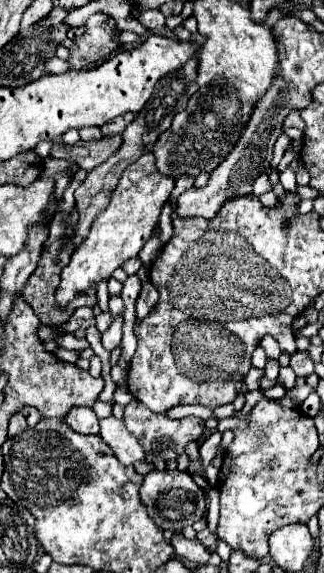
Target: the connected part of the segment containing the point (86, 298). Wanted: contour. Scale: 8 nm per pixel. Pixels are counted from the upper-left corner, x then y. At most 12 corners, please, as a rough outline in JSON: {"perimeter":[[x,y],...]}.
{"perimeter":[[64,241],[42,253],[22,297],[44,325],[68,321],[76,307],[96,305],[96,289],[82,293],[66,311],[54,291],[70,253]]}

